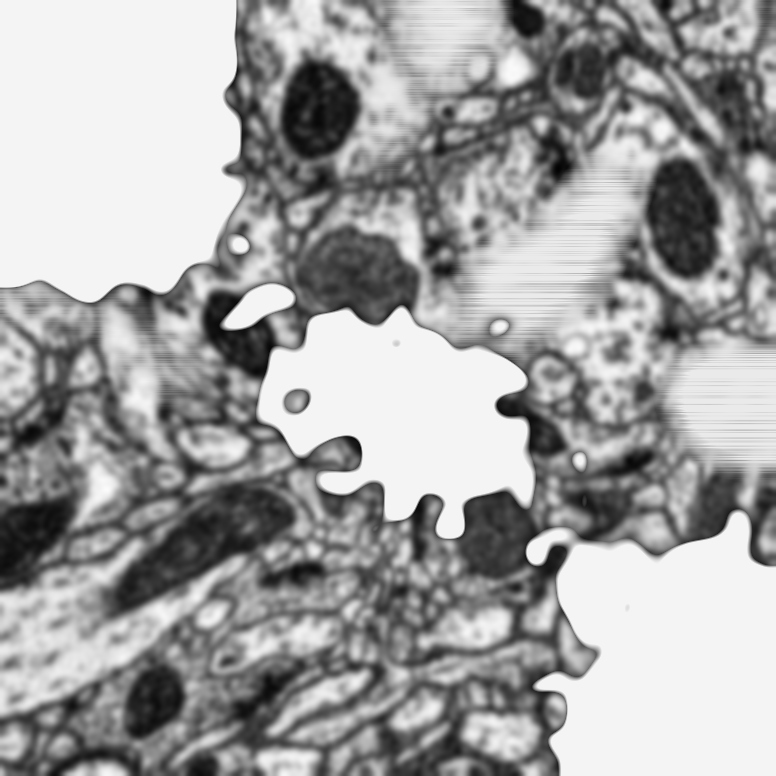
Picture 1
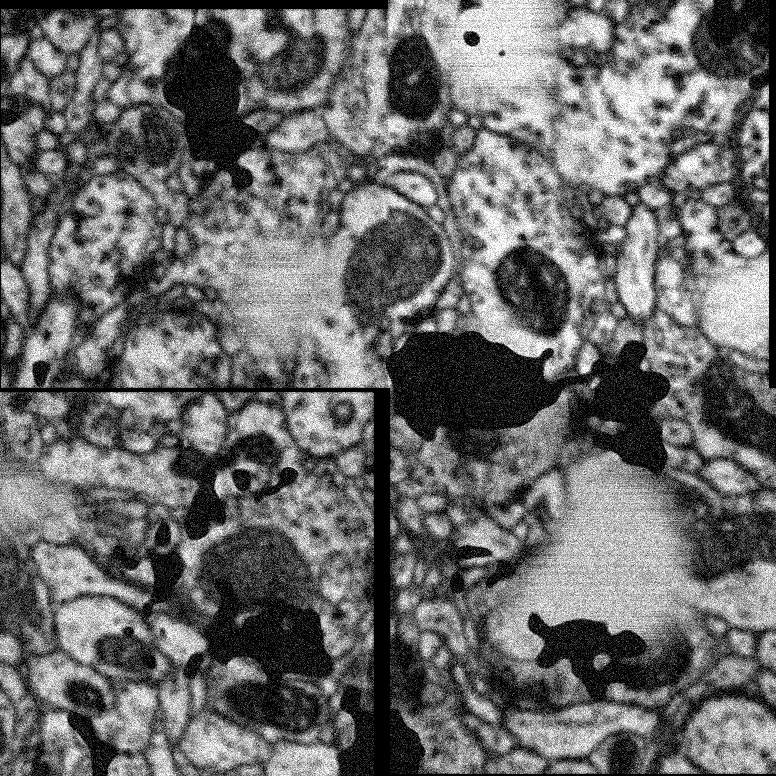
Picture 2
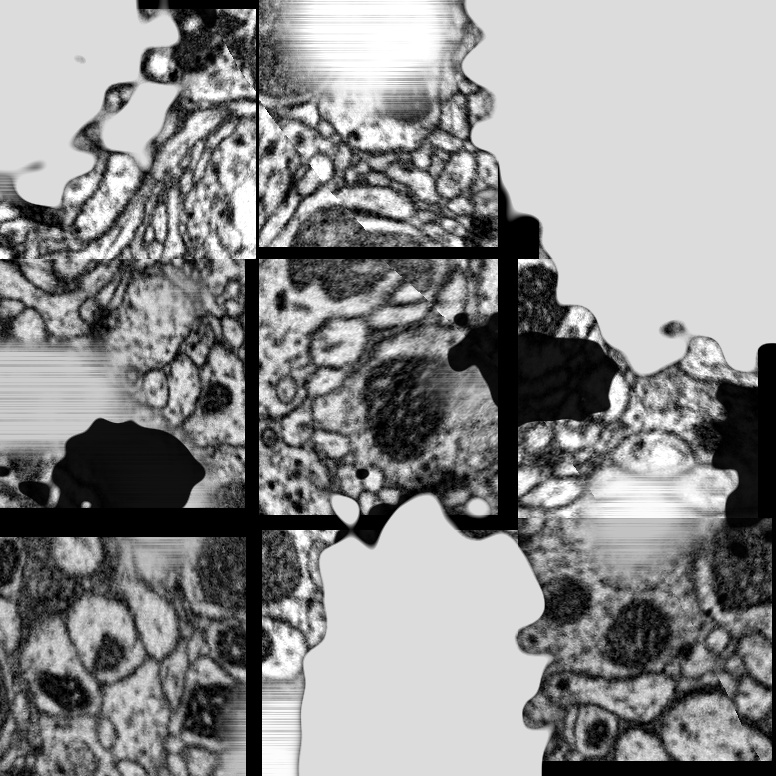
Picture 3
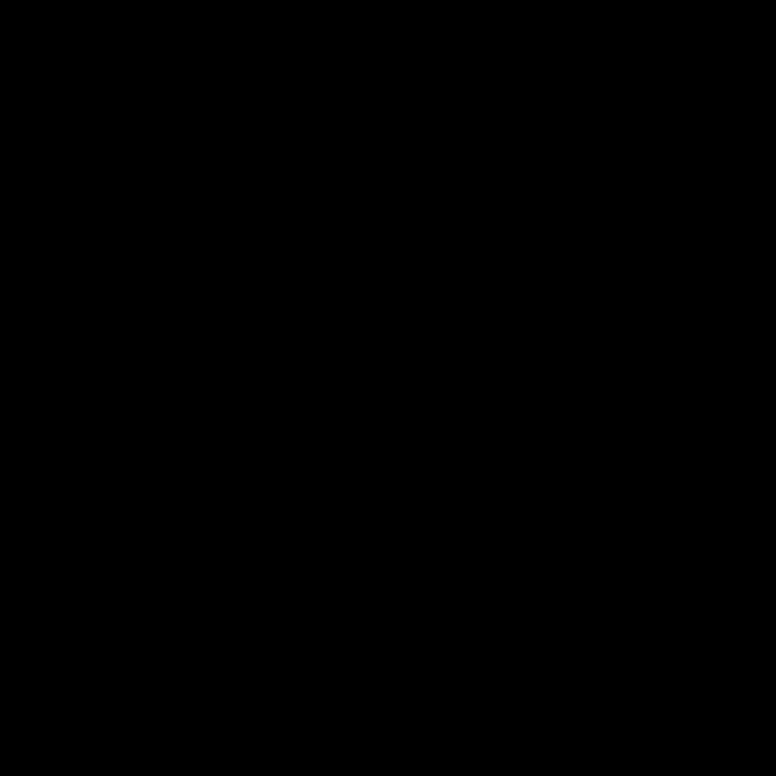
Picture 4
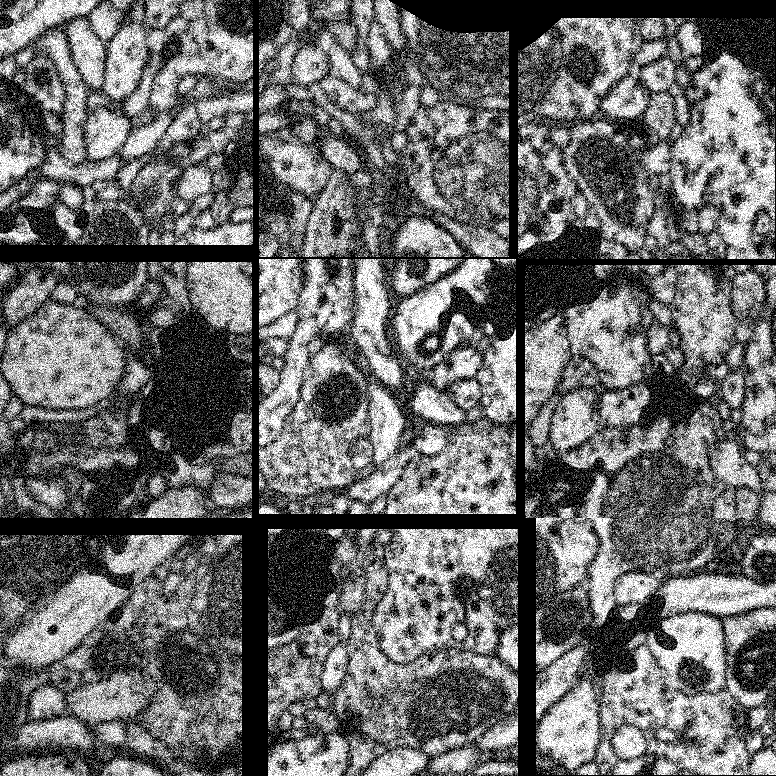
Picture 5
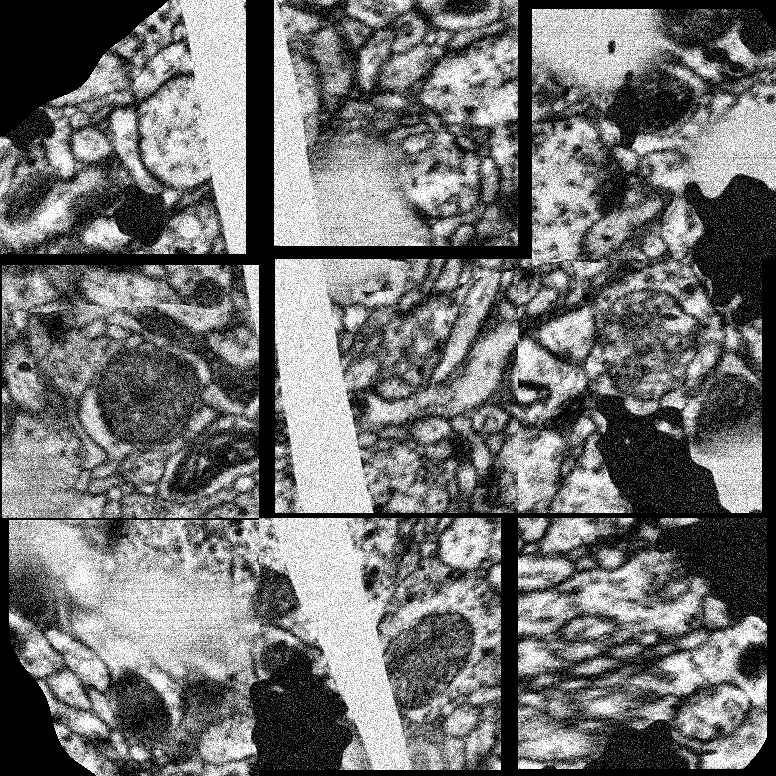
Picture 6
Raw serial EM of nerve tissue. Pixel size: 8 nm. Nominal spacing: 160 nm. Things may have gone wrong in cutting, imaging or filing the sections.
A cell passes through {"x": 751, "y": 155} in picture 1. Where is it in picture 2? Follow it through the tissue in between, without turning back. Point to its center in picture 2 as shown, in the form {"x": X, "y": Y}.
{"x": 7, "y": 275}

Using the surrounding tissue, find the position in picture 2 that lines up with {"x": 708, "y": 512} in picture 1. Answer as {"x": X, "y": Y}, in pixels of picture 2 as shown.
{"x": 12, "y": 555}

